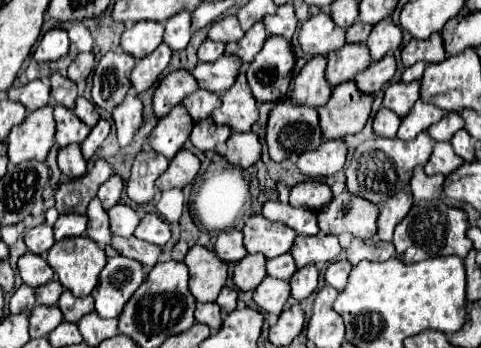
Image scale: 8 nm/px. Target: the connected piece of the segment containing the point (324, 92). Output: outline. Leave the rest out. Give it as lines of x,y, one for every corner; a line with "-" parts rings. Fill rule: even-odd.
311,58
295,76
291,90
291,100
295,104
319,108
329,100
333,88
325,78
325,66
325,58

